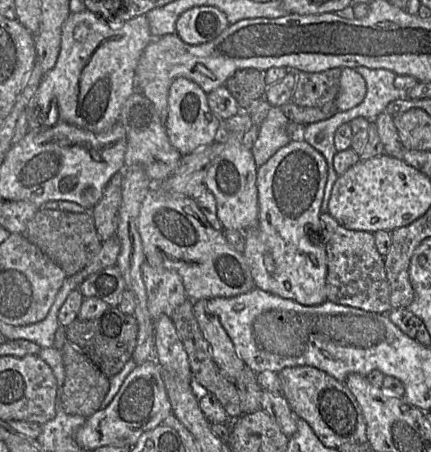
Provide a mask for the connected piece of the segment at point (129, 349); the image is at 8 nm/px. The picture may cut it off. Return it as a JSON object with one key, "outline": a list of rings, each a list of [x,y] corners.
{"outline":[[[110,307],[94,319],[75,319],[66,327],[66,338],[67,342],[83,352],[106,377],[112,378],[133,357],[138,339],[138,323],[134,314],[128,315],[118,307]]]}

